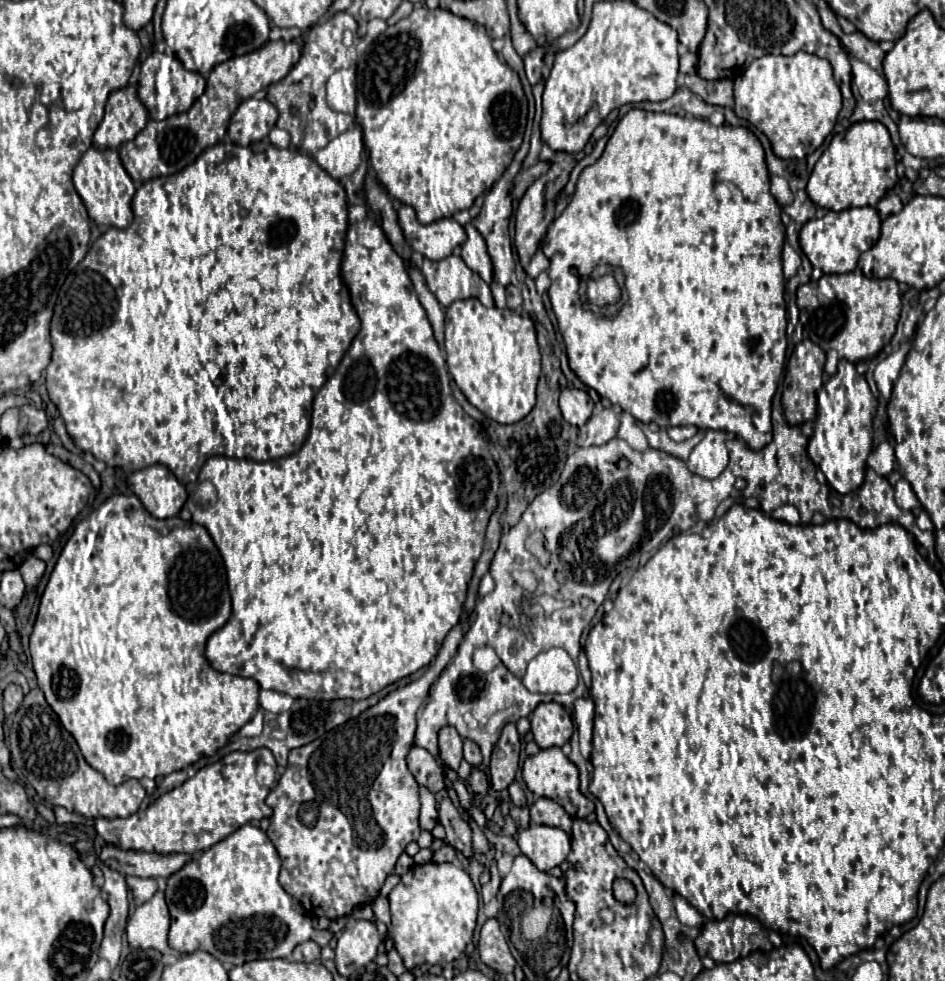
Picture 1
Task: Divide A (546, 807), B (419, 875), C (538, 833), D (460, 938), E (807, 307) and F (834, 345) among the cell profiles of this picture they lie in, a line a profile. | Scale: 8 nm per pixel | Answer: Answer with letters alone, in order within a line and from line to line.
A
B D
C
E F

